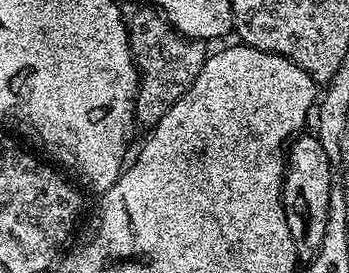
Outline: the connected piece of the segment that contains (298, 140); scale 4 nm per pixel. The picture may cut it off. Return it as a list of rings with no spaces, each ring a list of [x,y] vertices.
[[[304,133],[293,138],[287,148],[282,192],[286,225],[290,225],[290,233],[296,243],[297,252],[305,257],[320,250],[328,228],[328,210],[332,192],[330,157],[326,157],[326,149],[322,149],[319,138],[315,134],[308,134]]]

